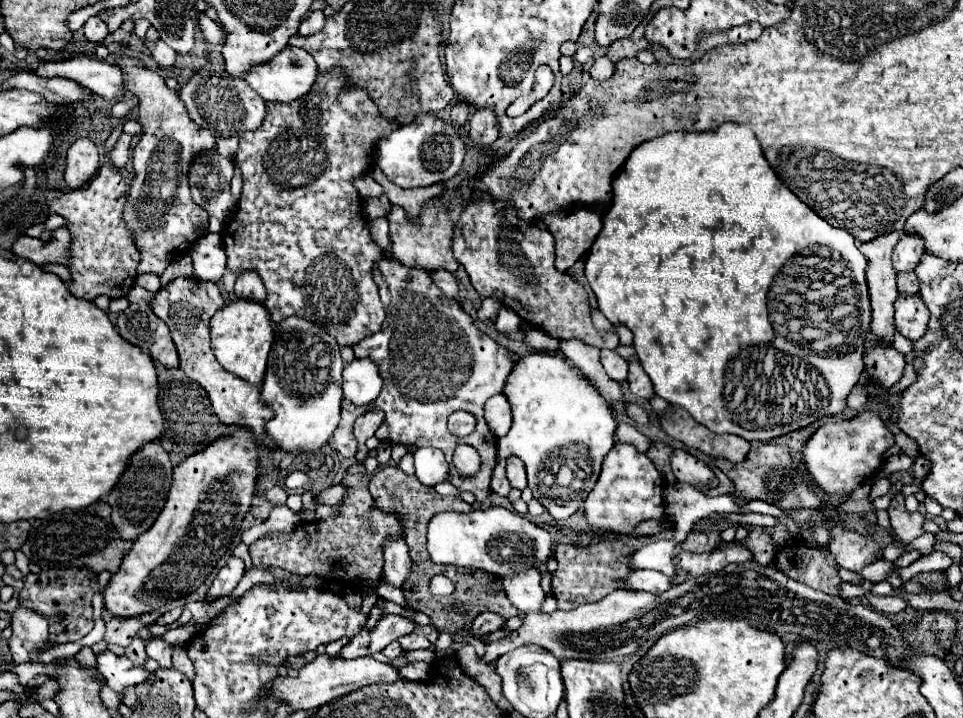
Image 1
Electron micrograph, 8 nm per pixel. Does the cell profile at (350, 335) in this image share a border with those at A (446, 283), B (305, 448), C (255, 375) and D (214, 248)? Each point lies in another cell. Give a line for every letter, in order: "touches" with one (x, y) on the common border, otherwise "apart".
A: apart
B: touches (313, 324)
C: touches (268, 313)
D: touches (224, 250)

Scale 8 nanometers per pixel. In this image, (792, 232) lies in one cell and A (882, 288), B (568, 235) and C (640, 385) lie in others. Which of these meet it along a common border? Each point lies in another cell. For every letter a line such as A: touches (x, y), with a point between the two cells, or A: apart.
A: touches (867, 284)
B: touches (595, 237)
C: touches (647, 375)

